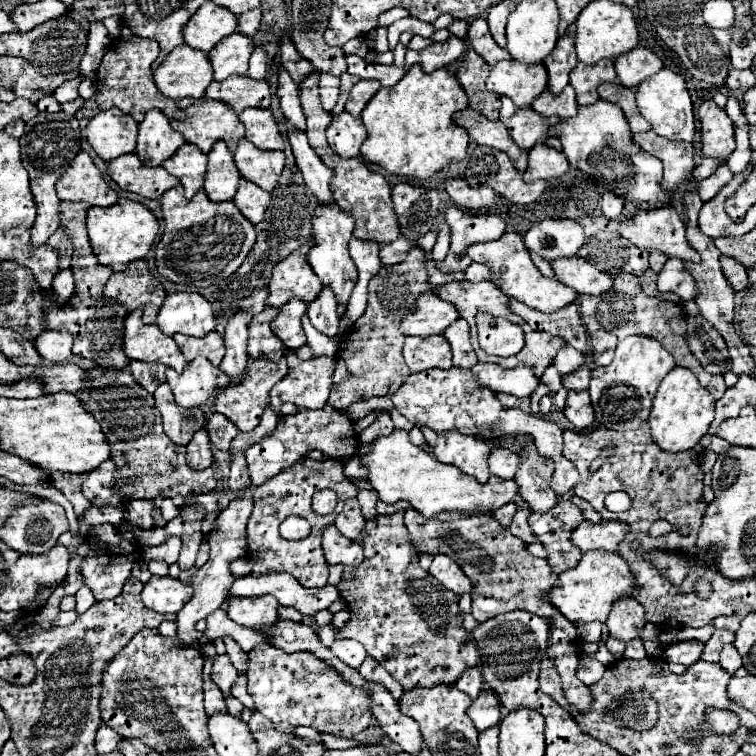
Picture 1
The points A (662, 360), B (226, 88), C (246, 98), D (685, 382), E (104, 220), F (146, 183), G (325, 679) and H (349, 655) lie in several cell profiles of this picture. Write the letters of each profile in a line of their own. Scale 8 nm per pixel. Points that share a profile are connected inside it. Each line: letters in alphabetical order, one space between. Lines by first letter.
A
B C
D
E
F
G
H

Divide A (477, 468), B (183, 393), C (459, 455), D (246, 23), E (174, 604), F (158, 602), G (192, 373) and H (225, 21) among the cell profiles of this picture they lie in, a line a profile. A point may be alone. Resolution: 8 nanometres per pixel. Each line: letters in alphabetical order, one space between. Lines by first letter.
A C
B G
D
E F
H

